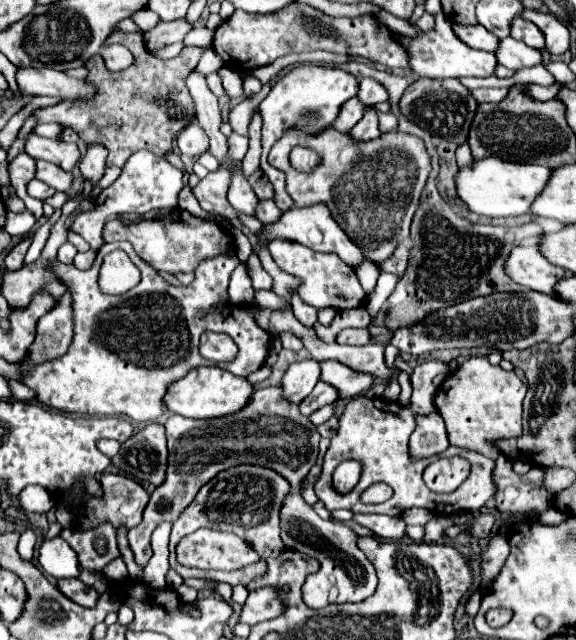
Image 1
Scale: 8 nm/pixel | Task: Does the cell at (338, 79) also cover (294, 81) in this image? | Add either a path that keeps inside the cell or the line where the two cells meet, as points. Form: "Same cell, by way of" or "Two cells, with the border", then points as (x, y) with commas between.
Same cell, by way of (315, 83)

